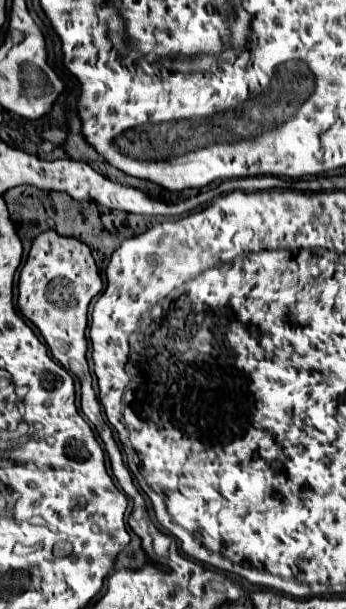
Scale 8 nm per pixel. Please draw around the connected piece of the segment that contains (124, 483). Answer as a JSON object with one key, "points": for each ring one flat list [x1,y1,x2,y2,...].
{"points":[[46,231,46,233,40,233,34,239,30,255,28,255,28,259,26,259,26,263,20,271,18,309,26,319,30,319,38,327,40,335,44,337,46,345,50,347,50,351,54,355,54,359,58,359,66,371,70,371,72,375,76,375,80,379,80,387,82,387,80,409,88,417,88,421,94,423,94,427,96,427,96,431,98,431,98,435,104,443,104,451,108,453,110,467,112,467,112,473,114,473,118,485,134,501,134,509,128,517,128,525,142,539,142,549,146,549,146,553,152,559,158,559,156,553,152,551,152,533,150,533,150,531,156,531,156,527,148,519,144,499,138,493,138,489,134,487,132,477,122,463,122,453,120,453,120,449,114,441,112,429,102,419,100,403,98,403,96,393,92,389,92,377,90,377,90,371,88,371,88,361,86,361,86,351,88,351,88,339,86,339,88,305,90,305,92,297,100,293,100,289,102,289,102,279,98,275,98,267,94,263,90,247,86,243,74,239,74,237,62,237,56,231]]}

